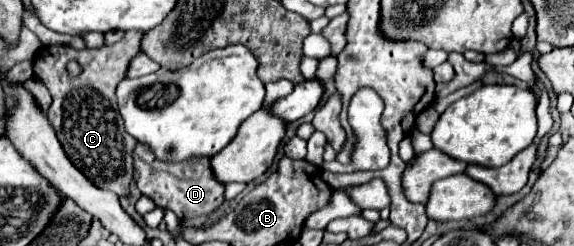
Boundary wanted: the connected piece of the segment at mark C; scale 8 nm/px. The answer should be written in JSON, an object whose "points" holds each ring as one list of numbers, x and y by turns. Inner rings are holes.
{"points":[[129,31,119,43,115,45,103,45,103,47,97,47,97,49,89,49,85,47,83,51,75,51,71,47,65,47,65,45,51,45,51,47,43,47,35,59,35,65,33,65,33,71,35,71,35,77,39,81,43,81,51,95,53,95,53,105,51,109,47,111,47,117,51,121,51,125,55,127,55,133,69,157,69,161,95,185,95,187,101,187,105,191,113,191,115,195,119,197,125,197,129,195,129,185,133,181,133,171,135,171,135,165,133,165,133,151,137,147,137,141,125,131,123,127,123,119,117,111,117,99,115,99,115,87,121,79,125,79,125,71,127,71,127,65,129,61,141,51,139,47,139,41,141,41,141,31],[75,59,81,63,83,67,83,73,79,77,69,77,65,65]]}

